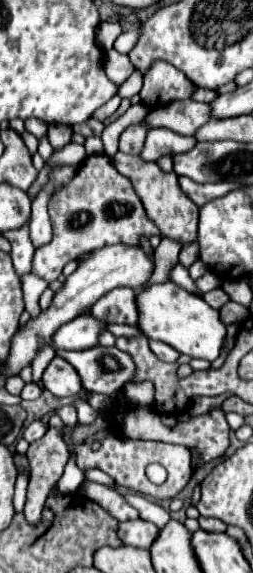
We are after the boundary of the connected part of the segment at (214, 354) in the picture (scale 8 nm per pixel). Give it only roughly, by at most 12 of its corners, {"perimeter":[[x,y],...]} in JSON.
{"perimeter":[[165,281],[139,291],[137,327],[215,361],[227,327],[201,297]]}

